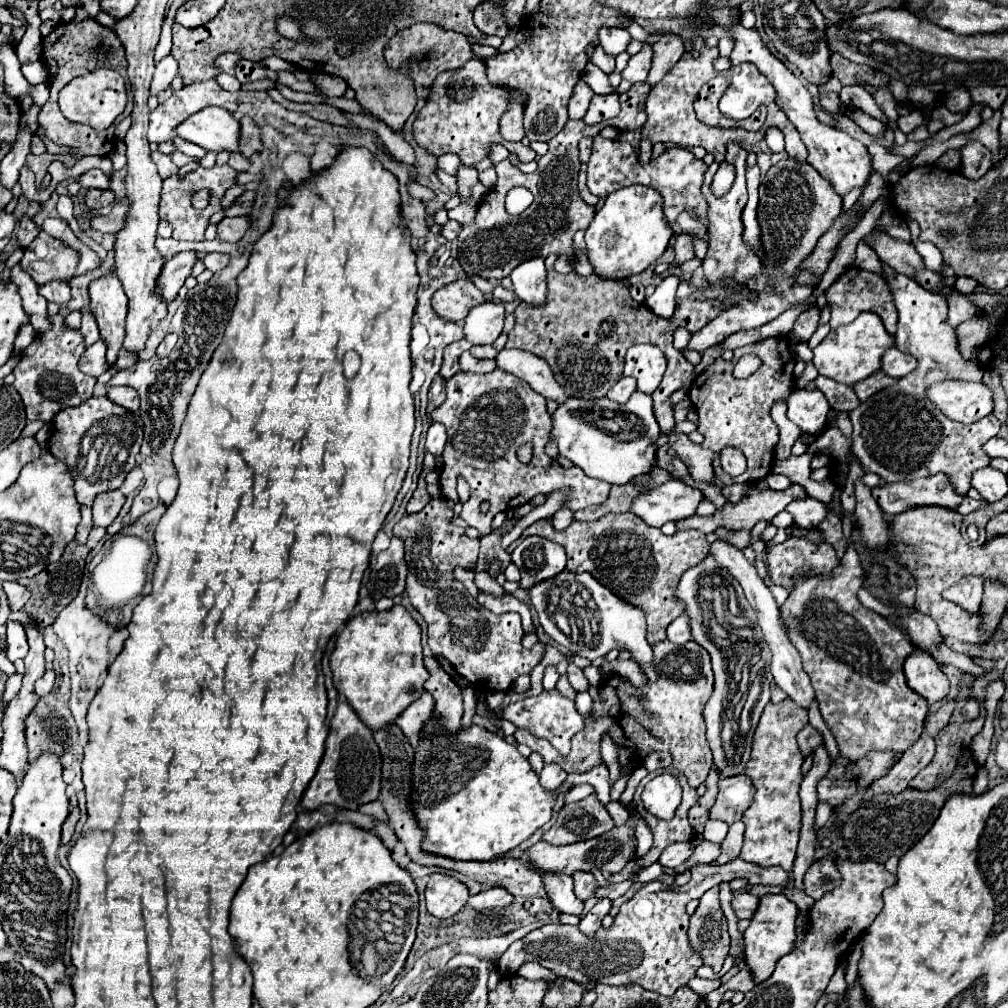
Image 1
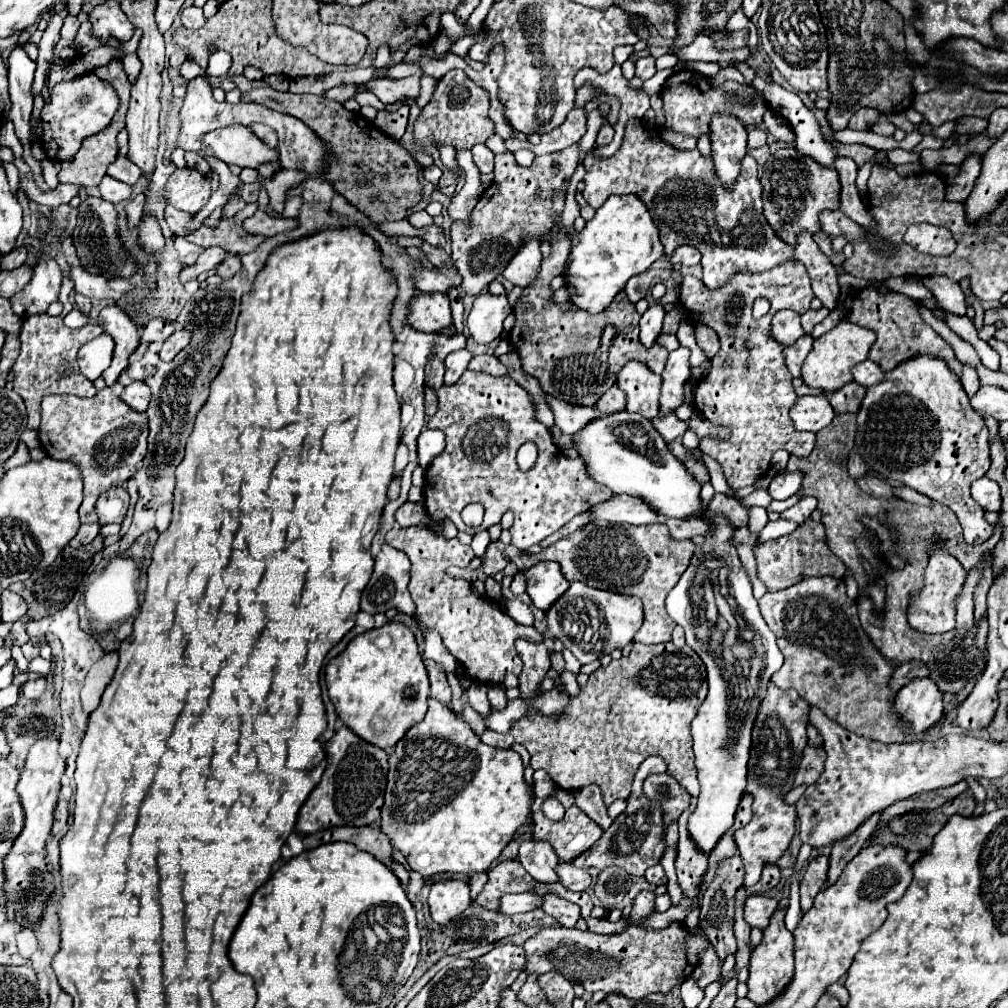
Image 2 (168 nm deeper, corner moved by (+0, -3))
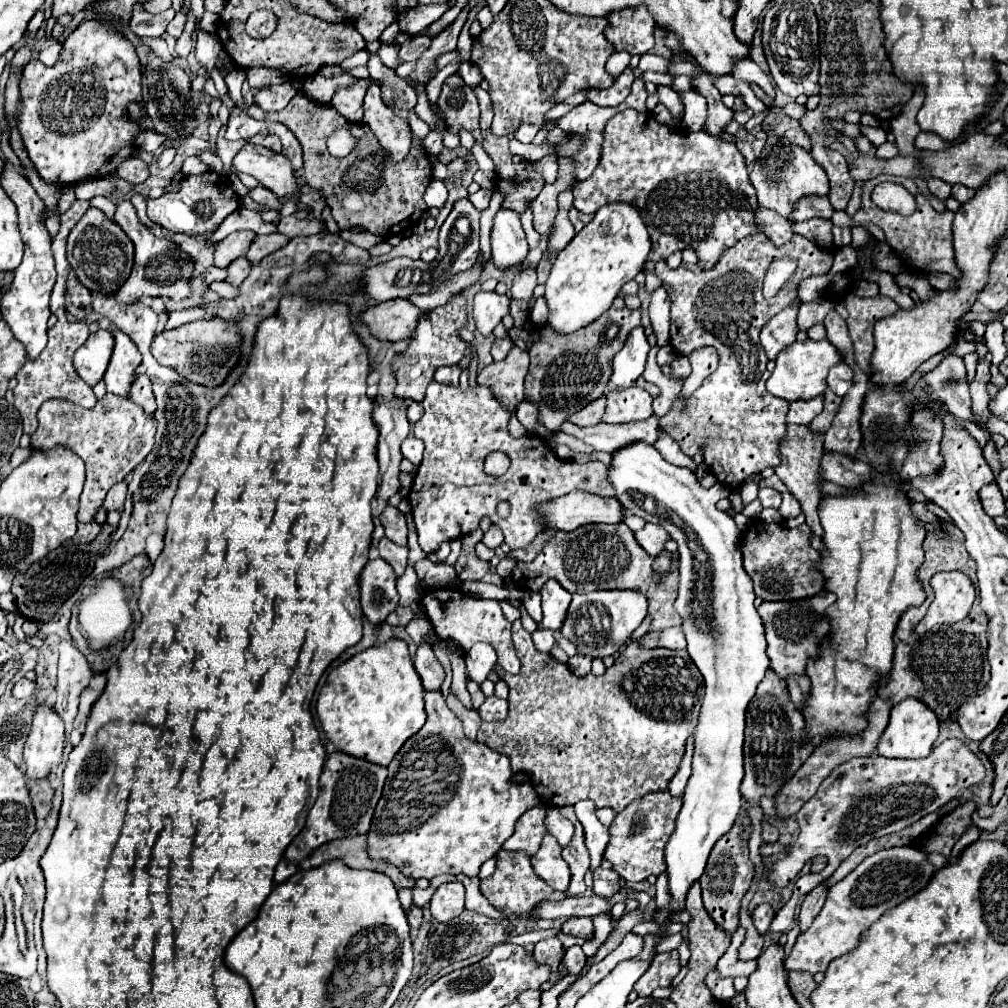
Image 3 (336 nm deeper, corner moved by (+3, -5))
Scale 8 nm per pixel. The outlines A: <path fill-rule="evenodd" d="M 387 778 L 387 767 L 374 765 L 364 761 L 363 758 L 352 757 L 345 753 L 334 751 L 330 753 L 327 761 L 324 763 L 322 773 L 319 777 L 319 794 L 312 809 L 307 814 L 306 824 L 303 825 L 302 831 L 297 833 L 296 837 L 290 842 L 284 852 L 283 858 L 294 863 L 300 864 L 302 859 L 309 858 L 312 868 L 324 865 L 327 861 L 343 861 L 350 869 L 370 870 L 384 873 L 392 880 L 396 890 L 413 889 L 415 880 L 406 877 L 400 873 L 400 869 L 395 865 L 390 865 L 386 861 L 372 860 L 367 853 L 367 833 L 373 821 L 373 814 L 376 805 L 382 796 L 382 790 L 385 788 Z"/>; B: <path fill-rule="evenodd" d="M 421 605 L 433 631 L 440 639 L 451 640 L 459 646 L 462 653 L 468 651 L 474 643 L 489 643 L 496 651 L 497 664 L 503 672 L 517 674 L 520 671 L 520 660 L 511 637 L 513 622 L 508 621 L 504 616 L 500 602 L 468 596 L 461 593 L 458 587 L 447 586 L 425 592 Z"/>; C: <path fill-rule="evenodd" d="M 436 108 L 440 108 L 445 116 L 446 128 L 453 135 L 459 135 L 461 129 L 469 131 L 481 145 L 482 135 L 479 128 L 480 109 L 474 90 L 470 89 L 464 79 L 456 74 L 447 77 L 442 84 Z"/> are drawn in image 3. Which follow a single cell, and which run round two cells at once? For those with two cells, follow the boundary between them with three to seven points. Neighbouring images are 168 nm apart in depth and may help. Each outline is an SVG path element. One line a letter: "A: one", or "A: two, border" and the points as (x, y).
A: two, border (366, 834), (354, 834), (329, 840), (319, 846), (309, 858)
B: one
C: one

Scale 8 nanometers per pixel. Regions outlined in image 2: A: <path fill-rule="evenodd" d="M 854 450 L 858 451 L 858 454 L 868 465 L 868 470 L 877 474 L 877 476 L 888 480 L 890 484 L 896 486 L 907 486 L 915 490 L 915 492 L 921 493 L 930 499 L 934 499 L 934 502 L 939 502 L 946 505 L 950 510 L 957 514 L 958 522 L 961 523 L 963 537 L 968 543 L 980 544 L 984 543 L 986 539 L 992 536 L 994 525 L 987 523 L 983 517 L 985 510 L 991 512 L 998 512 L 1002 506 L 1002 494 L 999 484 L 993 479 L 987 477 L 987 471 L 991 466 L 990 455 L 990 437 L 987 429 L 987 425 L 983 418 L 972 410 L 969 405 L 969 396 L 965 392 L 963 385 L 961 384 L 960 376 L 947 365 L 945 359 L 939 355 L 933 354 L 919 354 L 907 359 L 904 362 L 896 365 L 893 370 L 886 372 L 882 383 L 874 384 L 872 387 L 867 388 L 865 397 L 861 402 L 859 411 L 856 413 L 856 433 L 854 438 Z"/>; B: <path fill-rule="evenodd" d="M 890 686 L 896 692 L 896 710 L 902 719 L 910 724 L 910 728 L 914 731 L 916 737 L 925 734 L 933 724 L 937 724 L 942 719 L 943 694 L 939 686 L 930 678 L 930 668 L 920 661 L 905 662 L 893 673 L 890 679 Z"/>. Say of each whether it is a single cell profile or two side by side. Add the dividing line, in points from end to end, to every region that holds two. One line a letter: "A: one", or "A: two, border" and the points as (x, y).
A: two, border (986, 474), (977, 478), (969, 487), (972, 498), (984, 510)
B: two, border (929, 676), (913, 678), (896, 692)

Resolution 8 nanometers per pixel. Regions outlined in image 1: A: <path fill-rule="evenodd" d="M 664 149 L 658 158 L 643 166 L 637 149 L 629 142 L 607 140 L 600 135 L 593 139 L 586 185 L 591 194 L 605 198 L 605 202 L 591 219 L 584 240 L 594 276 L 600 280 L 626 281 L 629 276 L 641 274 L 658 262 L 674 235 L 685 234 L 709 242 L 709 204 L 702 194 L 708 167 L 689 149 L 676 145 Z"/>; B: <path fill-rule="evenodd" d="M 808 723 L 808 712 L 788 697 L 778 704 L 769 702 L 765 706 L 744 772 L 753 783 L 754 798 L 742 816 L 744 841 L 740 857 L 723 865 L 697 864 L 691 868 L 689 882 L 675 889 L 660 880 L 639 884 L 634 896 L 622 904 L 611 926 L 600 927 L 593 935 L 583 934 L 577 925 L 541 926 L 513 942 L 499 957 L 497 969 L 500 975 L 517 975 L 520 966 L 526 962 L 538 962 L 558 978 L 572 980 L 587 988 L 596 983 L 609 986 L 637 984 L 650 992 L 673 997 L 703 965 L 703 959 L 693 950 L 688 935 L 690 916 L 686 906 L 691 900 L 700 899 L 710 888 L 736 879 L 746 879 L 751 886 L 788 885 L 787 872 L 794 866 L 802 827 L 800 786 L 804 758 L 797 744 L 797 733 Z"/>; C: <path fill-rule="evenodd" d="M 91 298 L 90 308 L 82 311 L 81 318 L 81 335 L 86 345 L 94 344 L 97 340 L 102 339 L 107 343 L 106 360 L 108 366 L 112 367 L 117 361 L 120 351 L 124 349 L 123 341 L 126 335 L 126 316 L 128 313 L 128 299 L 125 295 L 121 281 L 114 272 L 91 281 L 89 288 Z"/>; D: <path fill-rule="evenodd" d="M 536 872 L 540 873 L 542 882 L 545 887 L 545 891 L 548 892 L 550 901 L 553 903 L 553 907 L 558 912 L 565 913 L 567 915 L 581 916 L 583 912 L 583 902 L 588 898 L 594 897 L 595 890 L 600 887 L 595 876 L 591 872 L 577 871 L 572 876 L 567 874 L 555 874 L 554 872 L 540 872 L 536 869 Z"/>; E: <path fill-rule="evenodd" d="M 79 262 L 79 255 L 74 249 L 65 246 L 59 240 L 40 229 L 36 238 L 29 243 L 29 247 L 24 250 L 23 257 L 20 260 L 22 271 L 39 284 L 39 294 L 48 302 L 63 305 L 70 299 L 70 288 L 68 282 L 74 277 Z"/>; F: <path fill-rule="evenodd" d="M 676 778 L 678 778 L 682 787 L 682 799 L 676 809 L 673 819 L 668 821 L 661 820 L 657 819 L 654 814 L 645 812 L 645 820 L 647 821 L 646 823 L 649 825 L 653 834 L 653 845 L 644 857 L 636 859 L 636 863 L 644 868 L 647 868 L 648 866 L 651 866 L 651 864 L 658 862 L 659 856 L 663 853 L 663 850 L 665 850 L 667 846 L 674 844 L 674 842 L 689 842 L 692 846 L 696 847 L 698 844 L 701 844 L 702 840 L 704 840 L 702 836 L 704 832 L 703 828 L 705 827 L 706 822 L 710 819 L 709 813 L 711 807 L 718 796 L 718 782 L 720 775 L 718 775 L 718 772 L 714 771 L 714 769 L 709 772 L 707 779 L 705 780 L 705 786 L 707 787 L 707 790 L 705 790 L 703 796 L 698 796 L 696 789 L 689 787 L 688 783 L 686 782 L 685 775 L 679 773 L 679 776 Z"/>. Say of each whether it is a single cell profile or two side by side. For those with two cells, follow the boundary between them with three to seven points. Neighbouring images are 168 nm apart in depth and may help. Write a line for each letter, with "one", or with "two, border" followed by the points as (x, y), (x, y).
A: two, border (604, 197), (616, 189), (632, 184), (650, 187), (660, 195), (662, 213), (674, 234)
B: two, border (739, 857), (760, 867), (780, 866), (787, 871)
C: two, border (90, 308), (89, 310), (95, 318), (101, 338)
D: two, border (572, 876), (573, 893), (583, 901)
E: two, border (67, 283), (61, 279), (51, 279), (40, 285)
F: two, border (700, 796), (687, 812), (689, 827), (692, 831), (690, 842)

